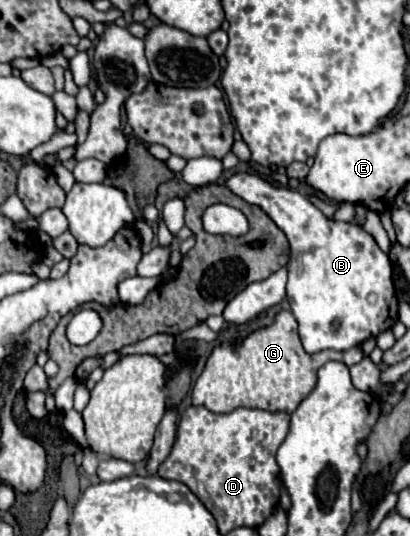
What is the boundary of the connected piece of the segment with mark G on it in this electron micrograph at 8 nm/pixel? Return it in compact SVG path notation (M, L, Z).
M280 310L270 326L250 332L242 340L224 342L210 352L202 374L192 386L192 404L204 406L216 414L232 412L238 406L292 414L294 408L298 408L298 404L314 390L318 368L330 360L354 366L362 360L362 350L350 348L350 352L308 354L302 348L298 324L292 312Z

